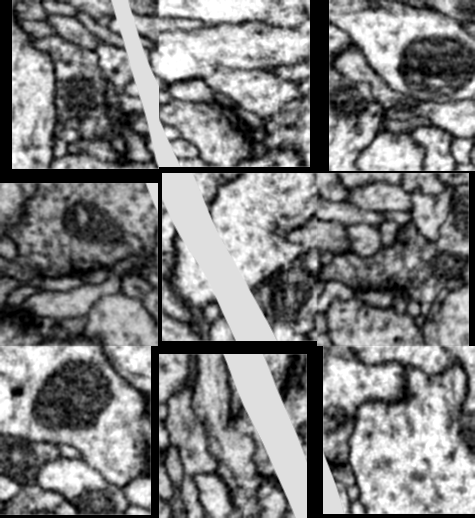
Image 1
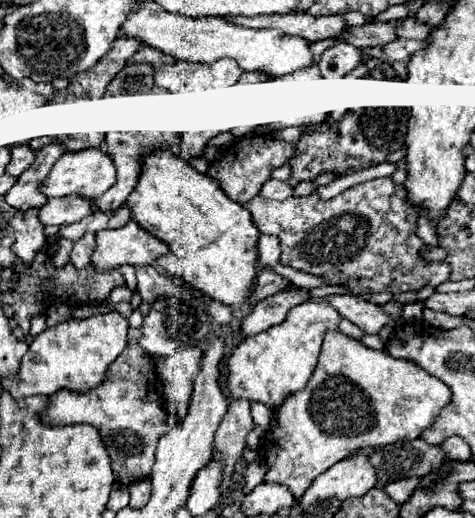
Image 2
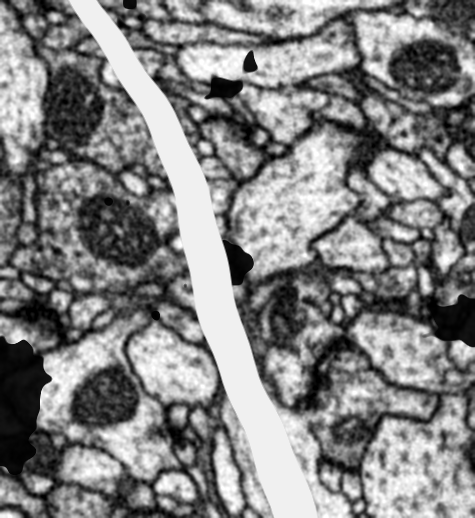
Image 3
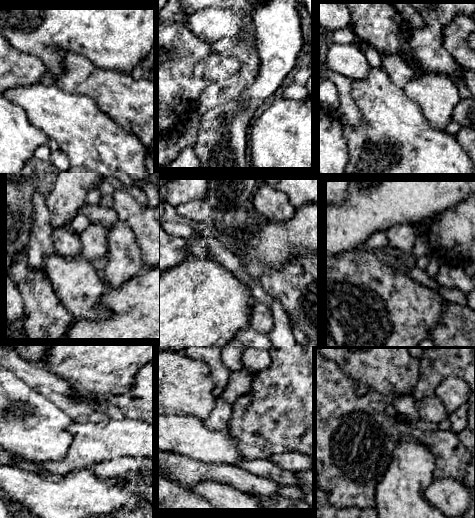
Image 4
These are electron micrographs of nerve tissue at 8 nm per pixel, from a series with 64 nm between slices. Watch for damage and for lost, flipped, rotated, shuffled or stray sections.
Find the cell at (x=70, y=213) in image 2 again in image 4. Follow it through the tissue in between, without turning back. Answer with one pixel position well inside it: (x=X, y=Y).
(x=68, y=244)

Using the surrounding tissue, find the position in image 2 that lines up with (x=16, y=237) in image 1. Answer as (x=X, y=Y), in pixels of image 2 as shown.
(x=413, y=248)

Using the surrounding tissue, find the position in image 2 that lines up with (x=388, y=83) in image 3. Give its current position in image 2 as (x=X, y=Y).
(x=85, y=59)

